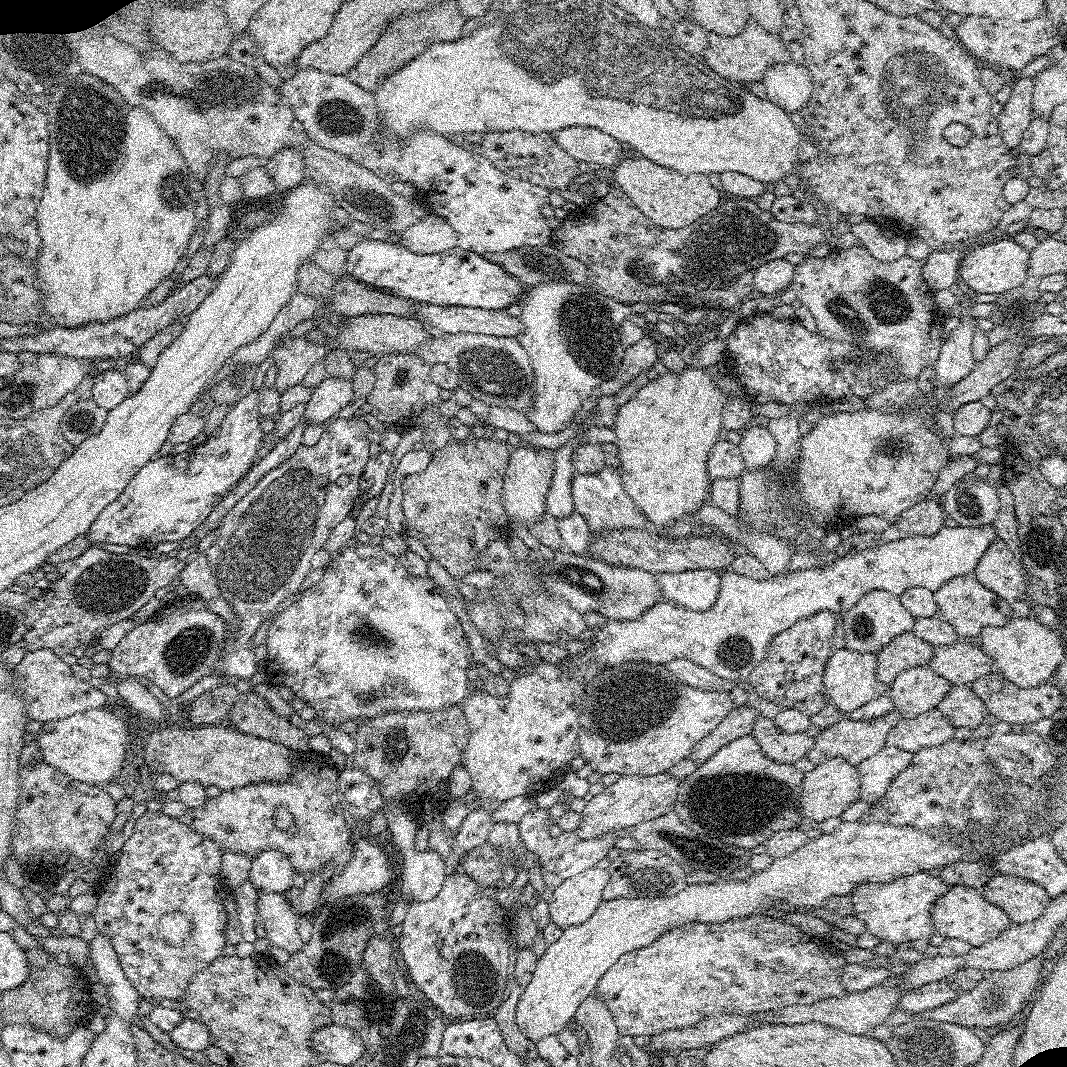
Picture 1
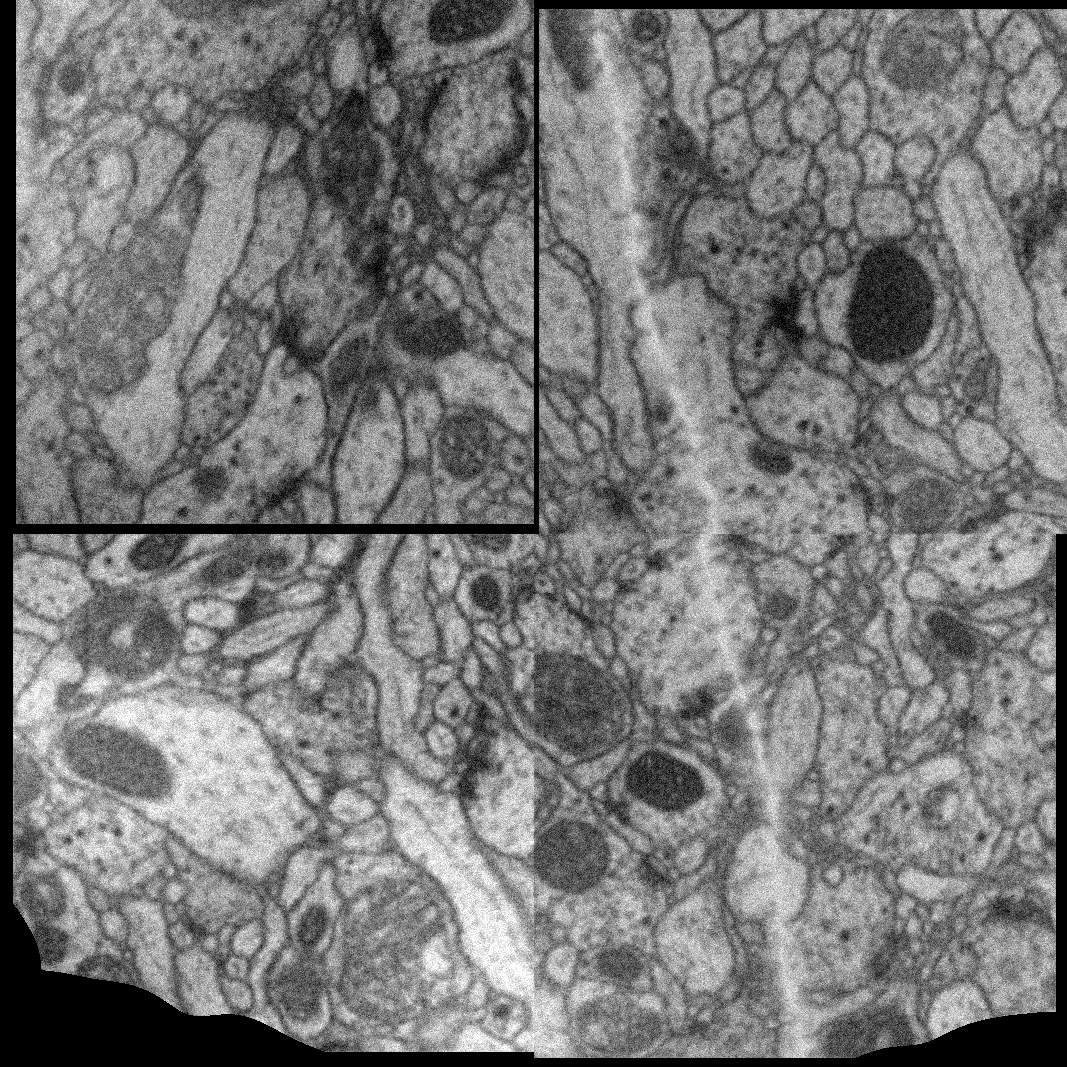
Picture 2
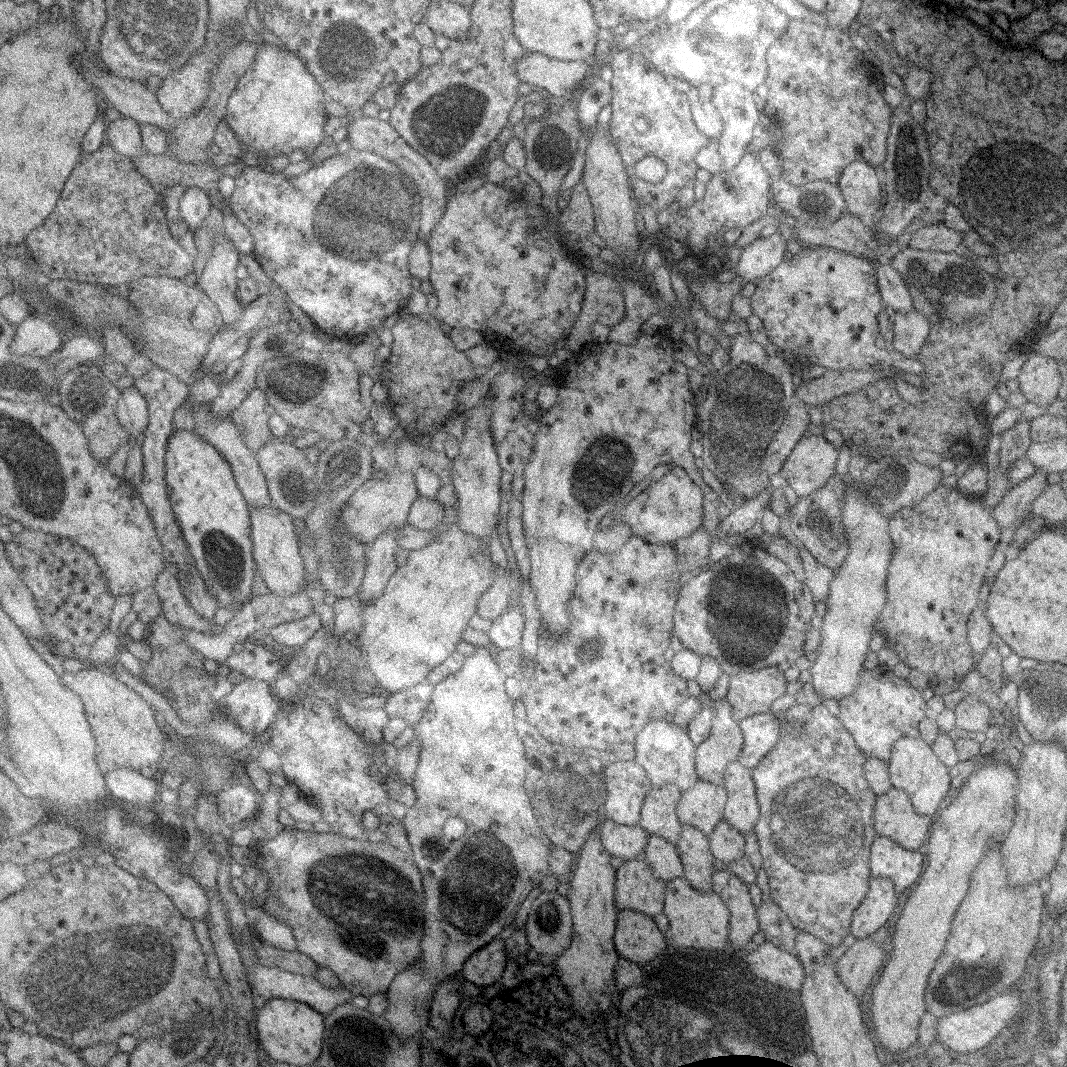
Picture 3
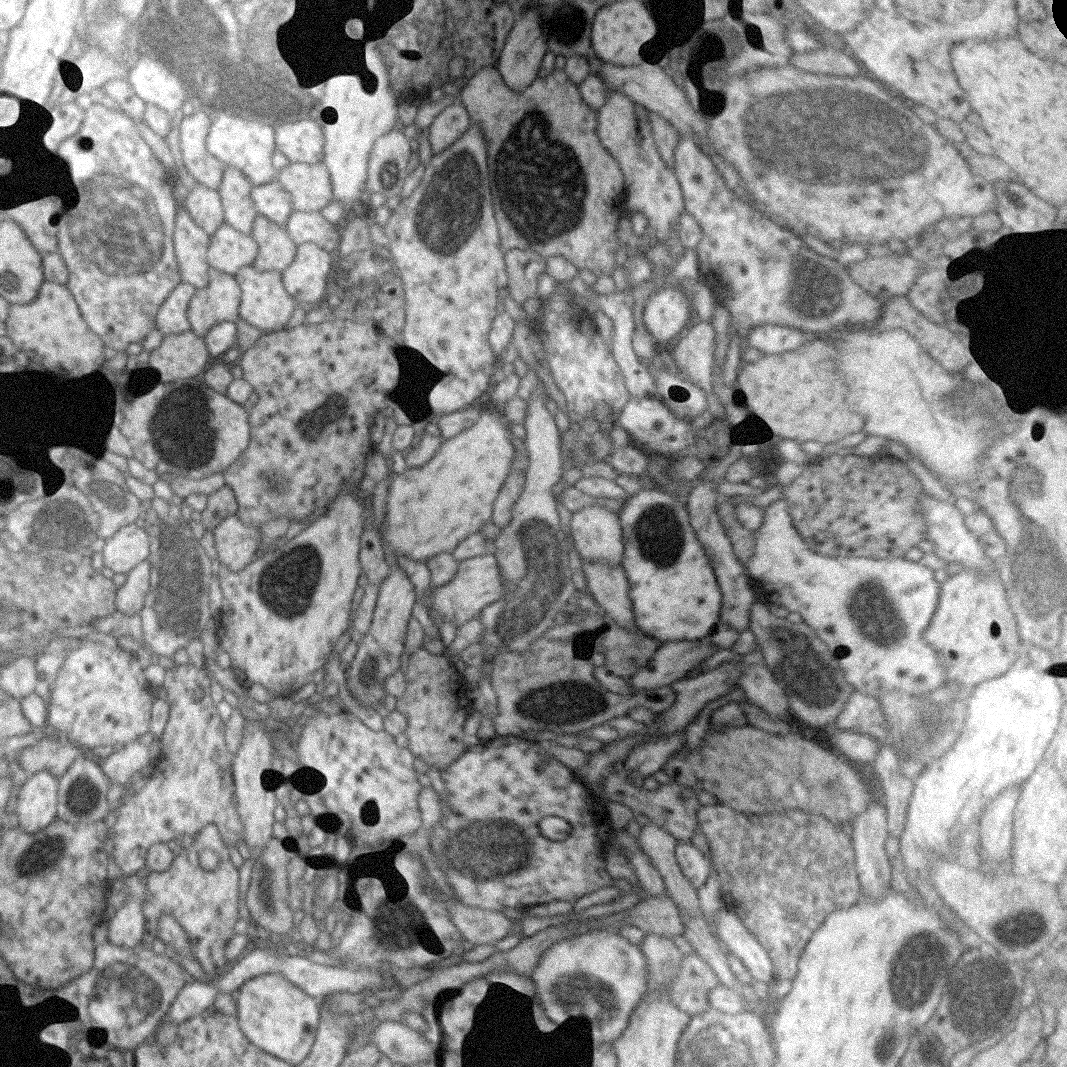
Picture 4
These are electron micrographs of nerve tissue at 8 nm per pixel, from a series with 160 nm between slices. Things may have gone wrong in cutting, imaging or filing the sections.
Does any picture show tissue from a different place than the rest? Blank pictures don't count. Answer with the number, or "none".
none

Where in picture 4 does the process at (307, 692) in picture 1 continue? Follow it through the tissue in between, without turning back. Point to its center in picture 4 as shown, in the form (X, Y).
(355, 771)

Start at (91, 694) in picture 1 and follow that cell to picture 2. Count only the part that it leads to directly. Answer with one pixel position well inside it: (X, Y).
(692, 943)

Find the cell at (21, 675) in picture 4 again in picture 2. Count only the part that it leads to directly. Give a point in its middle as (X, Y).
(1028, 415)

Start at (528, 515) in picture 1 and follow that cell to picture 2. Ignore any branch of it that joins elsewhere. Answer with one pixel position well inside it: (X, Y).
(564, 441)

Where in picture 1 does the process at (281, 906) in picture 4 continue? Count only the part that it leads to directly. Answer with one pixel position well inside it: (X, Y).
(417, 753)

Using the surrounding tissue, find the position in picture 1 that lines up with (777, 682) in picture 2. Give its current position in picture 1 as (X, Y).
(315, 737)

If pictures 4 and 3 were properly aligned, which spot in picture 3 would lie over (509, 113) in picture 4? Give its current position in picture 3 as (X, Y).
(408, 965)

